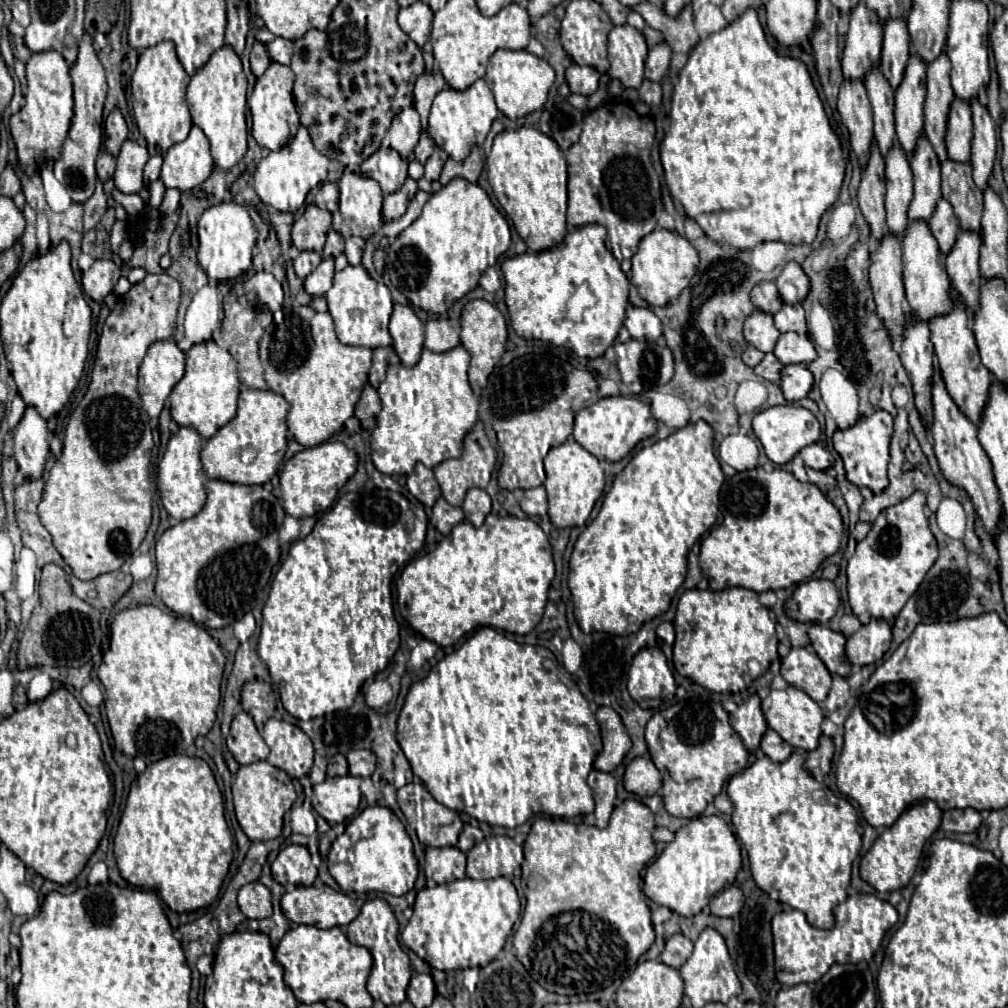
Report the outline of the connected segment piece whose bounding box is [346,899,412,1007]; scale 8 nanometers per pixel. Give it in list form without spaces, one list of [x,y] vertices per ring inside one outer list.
[[[374,899],[364,903],[360,915],[346,927],[346,935],[350,943],[366,947],[374,957],[372,973],[368,977],[368,993],[372,995],[372,999],[382,1001],[386,1007],[400,1005],[406,999],[406,989],[412,977],[412,969],[408,955],[402,951],[398,943],[398,921],[390,911],[388,903],[384,899]]]

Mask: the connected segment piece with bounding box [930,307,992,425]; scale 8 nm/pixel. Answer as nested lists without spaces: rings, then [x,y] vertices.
[[[954,307],[944,317],[932,317],[930,319],[930,341],[934,345],[934,353],[938,357],[942,379],[946,383],[946,389],[952,401],[974,425],[978,425],[982,419],[982,411],[988,403],[988,387],[992,385],[992,375],[980,363],[976,339],[968,323],[970,323],[970,317],[964,307]]]

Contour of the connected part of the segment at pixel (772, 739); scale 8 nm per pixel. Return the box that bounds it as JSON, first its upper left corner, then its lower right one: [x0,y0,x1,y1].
[762,729,792,763]

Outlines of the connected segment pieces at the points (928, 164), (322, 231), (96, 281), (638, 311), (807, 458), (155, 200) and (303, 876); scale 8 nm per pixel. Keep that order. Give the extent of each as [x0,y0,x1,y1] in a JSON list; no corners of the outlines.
[[908,137,942,221],[292,205,330,253],[82,259,120,303],[624,307,662,341],[800,443,834,471],[150,179,166,207],[272,845,316,887]]

